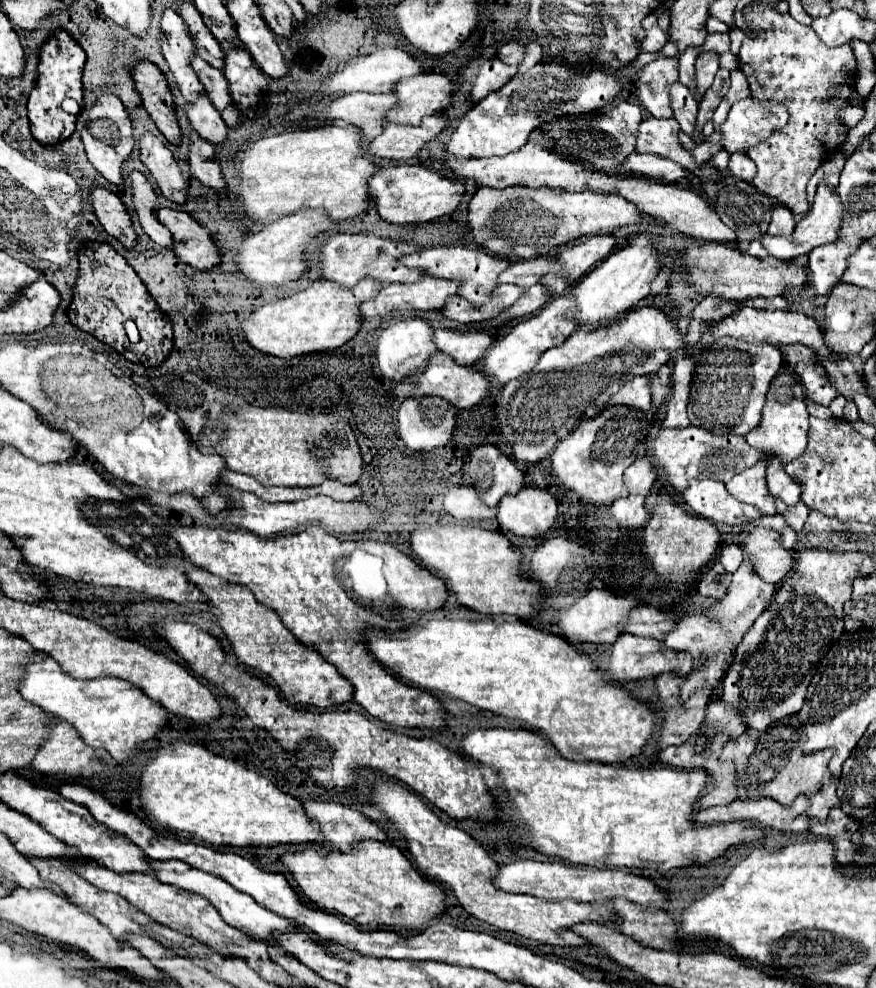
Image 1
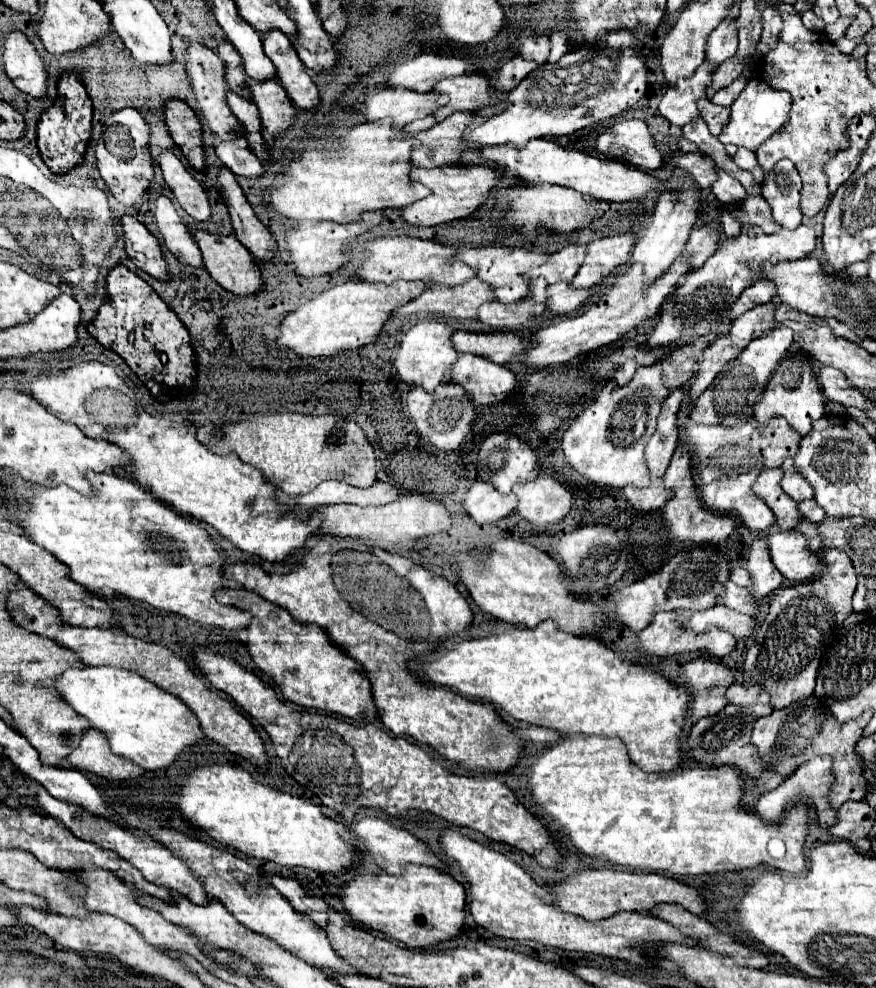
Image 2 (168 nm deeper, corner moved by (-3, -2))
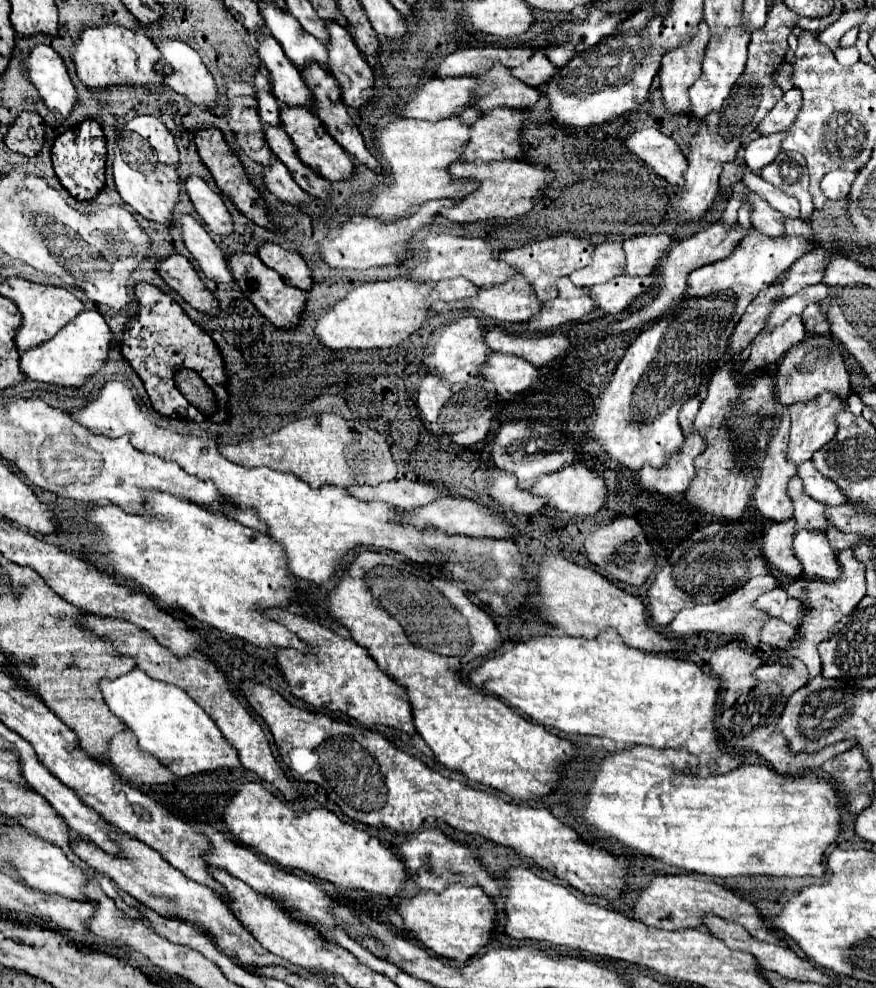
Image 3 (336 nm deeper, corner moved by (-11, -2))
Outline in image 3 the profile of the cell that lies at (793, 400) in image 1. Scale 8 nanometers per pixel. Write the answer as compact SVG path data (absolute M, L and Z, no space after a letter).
M830 334L808 336L804 342L792 346L778 364L776 372L776 398L780 400L780 404L790 406L796 402L808 402L826 390L846 396L850 392L850 370L844 364L842 352L844 350L840 342L836 342L836 338L832 338Z

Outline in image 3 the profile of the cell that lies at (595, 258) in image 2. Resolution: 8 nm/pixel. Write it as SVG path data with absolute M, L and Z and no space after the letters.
M644 234L624 240L626 268L624 274L646 276L658 268L660 258L666 254L674 236L670 234Z

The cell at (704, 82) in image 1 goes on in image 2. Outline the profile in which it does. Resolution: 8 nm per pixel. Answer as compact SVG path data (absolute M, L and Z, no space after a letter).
M722 22L708 38L706 44L706 60L712 70L716 70L722 62L732 58L738 50L738 34L736 22Z

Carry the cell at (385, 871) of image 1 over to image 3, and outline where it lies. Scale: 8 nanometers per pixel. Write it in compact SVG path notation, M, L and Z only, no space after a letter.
M452 884L442 894L420 890L414 898L406 898L398 906L398 914L404 920L404 930L410 932L418 942L438 956L450 960L468 960L484 948L496 928L496 906L482 888L464 888L462 884Z

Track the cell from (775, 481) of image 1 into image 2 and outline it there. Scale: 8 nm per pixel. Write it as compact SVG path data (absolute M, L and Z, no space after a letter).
M786 458L786 460L784 460L782 470L784 470L782 490L784 490L792 500L802 502L802 500L808 500L808 498L814 496L812 486L798 474L798 470L794 468L794 460L792 460L792 458Z

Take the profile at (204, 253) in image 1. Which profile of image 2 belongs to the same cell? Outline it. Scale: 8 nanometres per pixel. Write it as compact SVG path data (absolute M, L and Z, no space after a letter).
M198 228L190 230L194 240L198 242L200 250L202 250L202 260L204 260L204 268L208 270L208 274L226 290L234 292L234 294L252 294L258 292L262 288L262 280L258 274L258 266L252 258L252 254L234 238L234 236L220 236L220 234L210 234Z

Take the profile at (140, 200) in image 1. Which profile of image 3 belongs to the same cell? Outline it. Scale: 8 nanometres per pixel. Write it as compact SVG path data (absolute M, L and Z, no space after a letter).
M184 214L180 218L180 228L184 244L202 268L204 276L220 284L234 284L234 276L228 266L228 256L214 244L204 226L196 222L192 216Z

